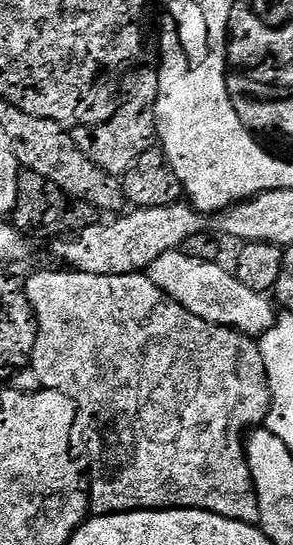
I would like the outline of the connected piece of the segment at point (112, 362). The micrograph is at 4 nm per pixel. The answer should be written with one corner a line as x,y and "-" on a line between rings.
72,269
57,270
61,271
37,271
23,283
25,300
29,302
33,317
37,320
37,336
29,357
29,367
44,390
63,393
77,406
75,427
78,432
85,431
85,439
89,442
88,510
93,515
115,515
123,511
176,511
182,507
215,513
231,521
256,524
257,495
253,492
251,473
245,461
243,436
250,429
266,422
269,413
269,382
254,344
252,347
249,344
252,342
240,331
208,323
195,317
195,313
187,313
183,305
175,302
170,295
164,295
146,274
96,275

